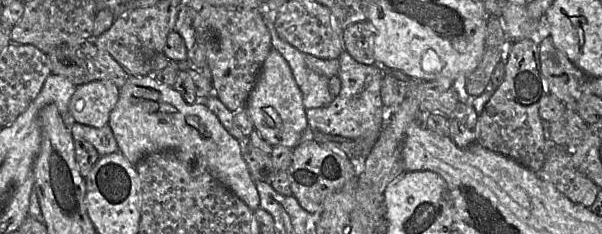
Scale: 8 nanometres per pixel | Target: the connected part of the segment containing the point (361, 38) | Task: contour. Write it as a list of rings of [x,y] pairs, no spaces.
[[[370,21],[351,24],[342,31],[344,48],[357,62],[376,64],[373,51],[374,27]]]

